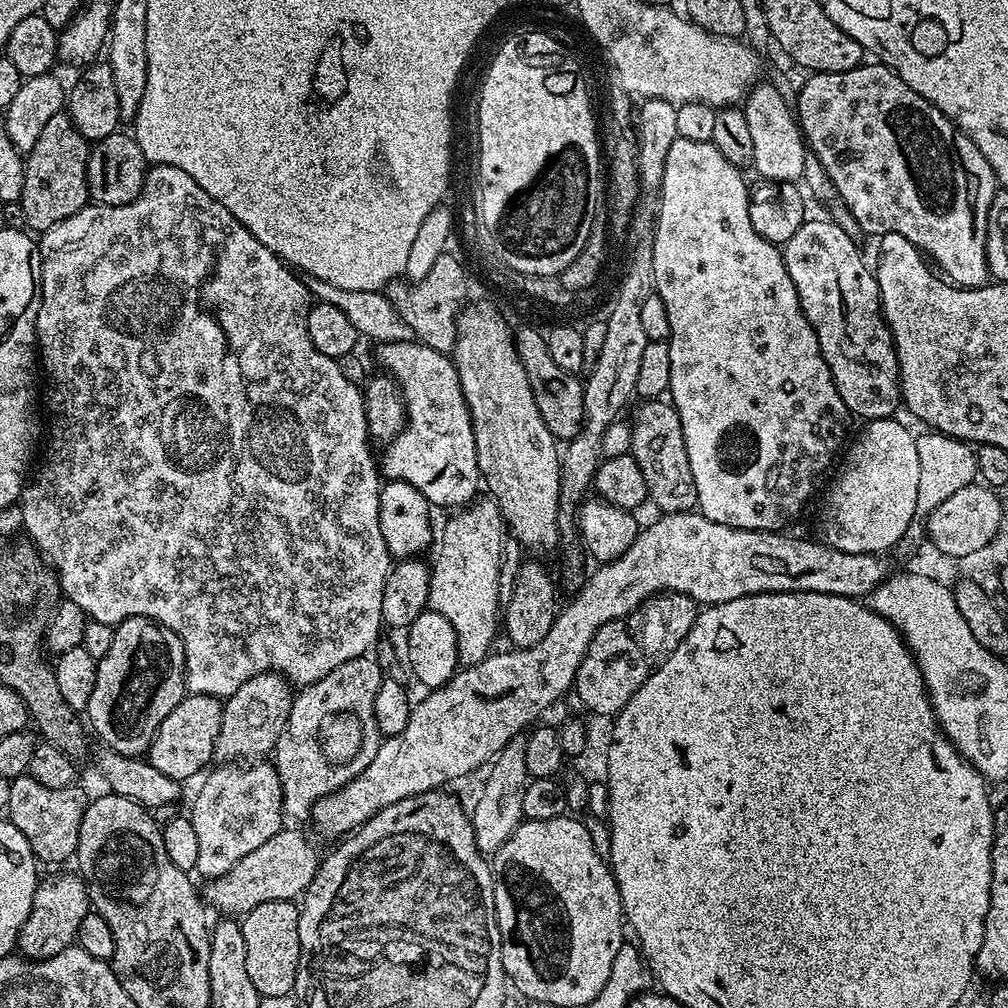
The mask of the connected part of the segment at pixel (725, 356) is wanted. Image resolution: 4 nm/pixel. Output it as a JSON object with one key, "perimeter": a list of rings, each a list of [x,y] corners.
{"perimeter":[[[690,138],[676,139],[674,146],[670,146],[670,154],[666,154],[666,170],[662,178],[662,186],[658,193],[660,199],[660,217],[656,220],[656,233],[650,236],[652,242],[652,257],[654,258],[654,292],[662,298],[662,306],[666,306],[666,314],[670,317],[670,334],[668,335],[668,345],[670,346],[670,402],[676,407],[678,418],[682,422],[682,436],[686,438],[686,454],[690,458],[690,470],[694,470],[694,486],[696,487],[696,508],[710,522],[718,522],[722,526],[734,526],[742,530],[754,530],[755,532],[778,532],[787,529],[787,524],[799,514],[804,508],[804,503],[812,496],[812,487],[816,484],[816,479],[827,470],[832,464],[832,459],[836,456],[836,451],[840,448],[840,443],[844,440],[844,435],[848,432],[848,420],[850,413],[848,407],[842,402],[842,398],[836,389],[834,378],[830,374],[830,366],[826,366],[826,358],[822,358],[822,350],[818,346],[818,338],[798,302],[798,290],[794,290],[794,282],[786,270],[783,251],[777,245],[770,243],[750,222],[750,206],[748,205],[748,194],[750,191],[749,181],[744,181],[745,173],[741,169],[735,168],[710,142],[690,142]]]}

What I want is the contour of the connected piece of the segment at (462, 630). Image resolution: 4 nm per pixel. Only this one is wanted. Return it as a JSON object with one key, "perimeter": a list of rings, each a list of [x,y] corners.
{"perimeter":[[[477,498],[449,516],[452,517],[444,529],[438,532],[440,557],[430,564],[427,607],[454,626],[460,664],[467,666],[482,662],[493,647],[496,632],[498,636],[498,617],[502,612],[498,596],[499,556],[506,525],[499,504],[491,498]]]}

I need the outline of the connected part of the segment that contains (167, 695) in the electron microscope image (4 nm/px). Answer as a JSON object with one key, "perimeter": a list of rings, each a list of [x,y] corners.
{"perimeter":[[[128,616],[121,624],[114,627],[114,638],[110,642],[110,650],[96,662],[96,681],[94,694],[90,694],[90,702],[86,709],[86,720],[105,741],[107,747],[127,756],[143,757],[147,753],[150,742],[166,719],[166,714],[178,706],[186,695],[184,687],[184,644],[166,626],[156,623],[145,616]]]}

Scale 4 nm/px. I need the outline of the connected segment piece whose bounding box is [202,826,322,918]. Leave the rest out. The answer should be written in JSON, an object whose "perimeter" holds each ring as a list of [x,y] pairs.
{"perimeter":[[[292,826],[285,827],[278,834],[274,834],[274,838],[266,838],[266,842],[262,842],[262,846],[258,846],[258,850],[250,850],[250,854],[246,854],[246,858],[242,858],[242,862],[234,862],[234,866],[230,866],[230,870],[221,876],[211,877],[212,884],[202,892],[203,899],[209,905],[212,904],[228,918],[243,918],[250,910],[254,910],[254,906],[262,906],[262,902],[274,902],[275,900],[291,900],[303,897],[308,891],[310,882],[314,878],[314,874],[320,869],[321,853],[316,853],[316,848],[303,836],[300,832],[295,832]]]}

